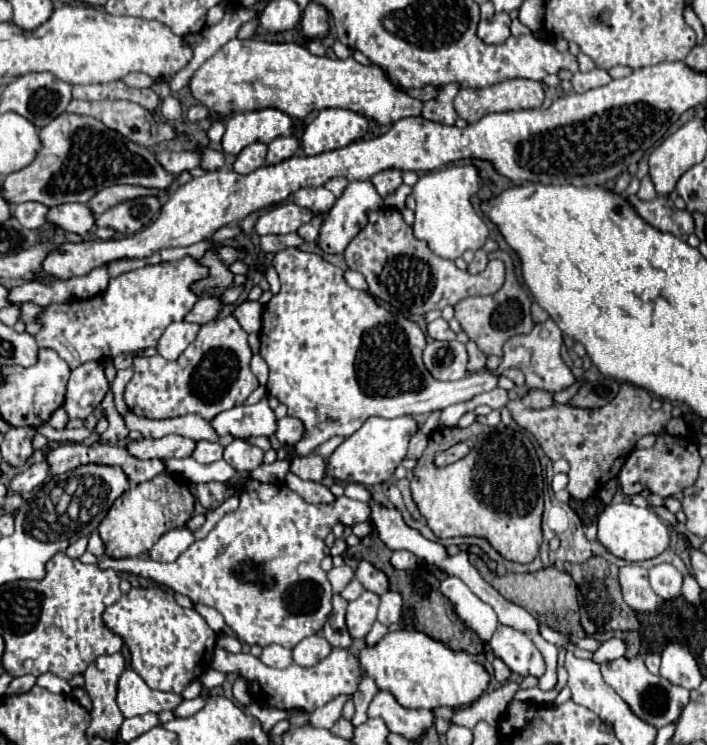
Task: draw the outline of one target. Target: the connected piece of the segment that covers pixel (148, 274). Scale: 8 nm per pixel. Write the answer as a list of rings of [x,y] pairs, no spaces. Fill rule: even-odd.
[[[184,258],[176,264],[146,266],[142,270],[112,278],[106,292],[90,300],[52,304],[46,310],[36,304],[22,304],[22,320],[42,322],[42,330],[36,334],[36,342],[42,348],[52,348],[60,356],[64,356],[66,350],[76,350],[76,358],[64,358],[74,368],[86,360],[104,360],[122,352],[136,352],[138,348],[154,348],[164,328],[170,322],[182,320],[192,310],[198,296],[190,290],[190,282],[204,276],[206,268],[198,266],[198,262],[192,258]]]

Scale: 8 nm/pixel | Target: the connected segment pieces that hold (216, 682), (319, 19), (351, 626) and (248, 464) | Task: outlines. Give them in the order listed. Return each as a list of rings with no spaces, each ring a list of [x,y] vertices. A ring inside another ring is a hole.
[[[209,668],[206,672],[204,672],[204,674],[202,674],[200,681],[205,689],[211,690],[222,685],[225,681],[225,677],[225,673],[214,670],[213,668]]]
[[[310,2],[302,14],[302,32],[308,38],[320,38],[328,32],[328,14],[326,8],[318,2]]]
[[[364,590],[360,594],[360,598],[356,598],[348,604],[346,626],[352,634],[352,638],[364,638],[370,632],[372,624],[376,622],[378,604],[380,604],[380,596],[370,590]]]
[[[234,440],[224,448],[224,460],[236,472],[252,472],[262,464],[264,452],[258,446],[248,444],[246,440]]]

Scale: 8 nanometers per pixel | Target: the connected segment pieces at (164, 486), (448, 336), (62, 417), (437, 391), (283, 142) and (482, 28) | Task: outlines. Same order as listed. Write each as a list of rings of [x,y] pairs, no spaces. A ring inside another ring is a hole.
[[[162,472],[154,476],[148,482],[142,482],[134,486],[132,490],[126,490],[108,510],[106,518],[100,522],[98,532],[104,540],[106,554],[112,558],[126,558],[126,556],[138,556],[150,550],[154,542],[172,528],[184,526],[192,514],[194,514],[194,494],[192,490],[178,480],[176,476]]]
[[[438,318],[428,324],[428,336],[434,340],[454,340],[456,338],[456,334],[450,330],[450,326],[444,318]]]
[[[58,408],[58,410],[52,414],[52,418],[50,418],[50,426],[56,428],[56,430],[62,430],[62,428],[66,428],[68,420],[70,420],[70,418],[68,418],[66,410],[64,410],[64,408]]]
[[[284,248],[276,252],[272,264],[280,276],[280,292],[264,306],[260,356],[270,368],[266,390],[288,406],[288,416],[298,418],[304,424],[304,436],[294,444],[298,456],[314,452],[332,436],[354,434],[372,416],[398,418],[430,414],[432,410],[468,402],[474,396],[496,388],[498,378],[488,370],[466,374],[456,382],[434,380],[422,364],[422,350],[426,346],[422,328],[414,320],[388,312],[366,292],[350,288],[344,280],[344,270],[322,260],[322,256],[298,248]]]
[[[280,136],[280,138],[272,140],[272,142],[268,144],[266,164],[268,164],[268,166],[274,166],[274,164],[280,164],[280,162],[292,158],[292,156],[296,154],[298,146],[300,146],[300,142],[298,142],[298,138],[294,138],[294,136],[286,136],[286,138]]]
[[[496,12],[492,18],[478,24],[478,36],[486,44],[502,44],[510,36],[510,16],[508,12]]]

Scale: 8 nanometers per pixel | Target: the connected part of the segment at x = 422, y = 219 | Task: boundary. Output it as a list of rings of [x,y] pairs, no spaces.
[[[450,164],[442,170],[426,172],[414,184],[414,198],[416,201],[414,236],[426,240],[430,250],[442,258],[456,260],[466,250],[478,250],[484,246],[488,238],[488,228],[484,220],[476,214],[472,206],[472,196],[486,184],[480,176],[480,168],[466,164],[456,166]]]

